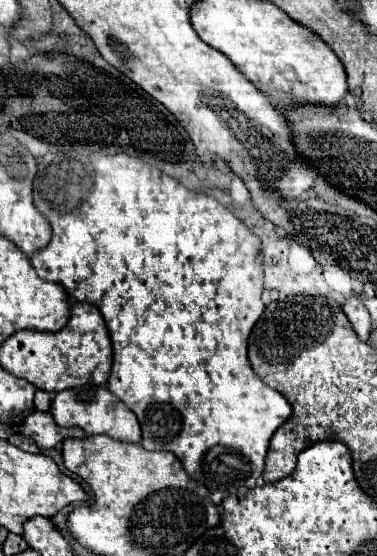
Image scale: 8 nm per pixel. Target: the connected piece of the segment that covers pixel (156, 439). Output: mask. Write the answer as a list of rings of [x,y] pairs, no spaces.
[[[95,154],[87,156],[87,162],[91,162],[91,190],[87,190],[87,198],[75,206],[75,210],[67,210],[67,214],[59,214],[47,198],[43,198],[43,182],[39,178],[33,180],[33,200],[35,206],[45,214],[53,228],[53,236],[49,246],[39,250],[31,256],[31,264],[37,270],[39,278],[61,284],[67,294],[79,302],[97,304],[101,310],[111,342],[113,342],[113,370],[107,382],[107,388],[121,400],[127,402],[127,406],[135,412],[141,430],[143,430],[143,448],[147,450],[167,450],[173,452],[187,474],[205,484],[211,492],[223,490],[229,494],[235,494],[239,488],[253,488],[257,478],[263,472],[265,454],[269,448],[269,440],[273,432],[291,416],[291,404],[285,400],[283,394],[279,394],[275,388],[269,388],[259,376],[253,372],[249,358],[247,358],[247,340],[249,334],[259,320],[259,316],[265,310],[265,304],[261,300],[263,294],[263,248],[257,234],[253,234],[231,210],[227,210],[223,204],[219,204],[213,196],[207,196],[205,192],[193,192],[183,188],[181,182],[175,178],[163,174],[159,168],[149,166],[149,162],[143,162],[141,158],[129,156],[129,154]]]

